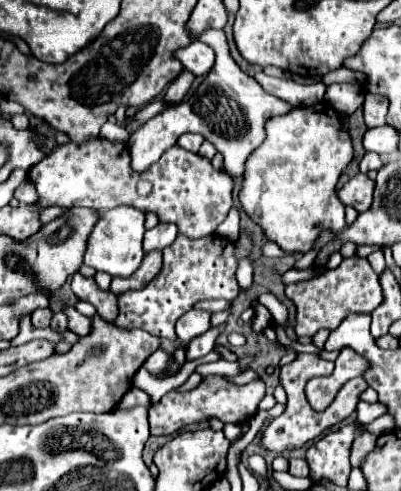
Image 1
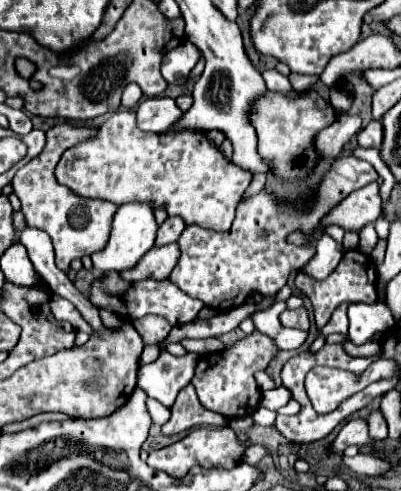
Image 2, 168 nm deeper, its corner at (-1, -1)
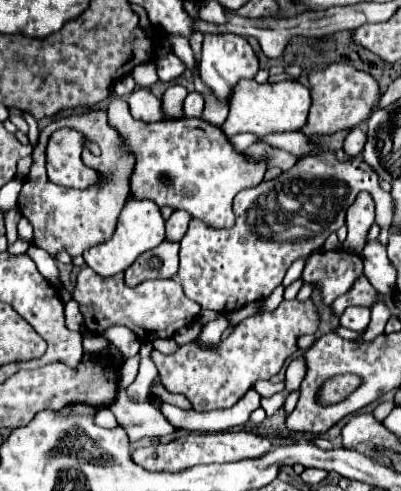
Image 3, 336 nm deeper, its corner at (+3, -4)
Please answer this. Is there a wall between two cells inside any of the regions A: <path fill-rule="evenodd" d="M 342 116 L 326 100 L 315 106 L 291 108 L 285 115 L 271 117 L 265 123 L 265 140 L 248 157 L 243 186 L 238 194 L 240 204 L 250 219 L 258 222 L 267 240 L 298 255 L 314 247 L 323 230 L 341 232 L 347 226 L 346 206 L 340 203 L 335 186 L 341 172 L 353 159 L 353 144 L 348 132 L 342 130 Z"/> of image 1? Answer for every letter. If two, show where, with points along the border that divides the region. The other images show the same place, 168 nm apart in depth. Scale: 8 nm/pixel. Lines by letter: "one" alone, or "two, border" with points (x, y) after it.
A: one

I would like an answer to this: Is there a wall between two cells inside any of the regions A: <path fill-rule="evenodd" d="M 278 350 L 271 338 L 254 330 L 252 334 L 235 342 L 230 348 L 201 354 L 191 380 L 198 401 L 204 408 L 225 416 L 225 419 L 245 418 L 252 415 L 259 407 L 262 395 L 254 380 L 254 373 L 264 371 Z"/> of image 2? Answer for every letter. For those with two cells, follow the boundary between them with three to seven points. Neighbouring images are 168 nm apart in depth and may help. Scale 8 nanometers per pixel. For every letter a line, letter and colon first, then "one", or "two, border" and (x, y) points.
A: one

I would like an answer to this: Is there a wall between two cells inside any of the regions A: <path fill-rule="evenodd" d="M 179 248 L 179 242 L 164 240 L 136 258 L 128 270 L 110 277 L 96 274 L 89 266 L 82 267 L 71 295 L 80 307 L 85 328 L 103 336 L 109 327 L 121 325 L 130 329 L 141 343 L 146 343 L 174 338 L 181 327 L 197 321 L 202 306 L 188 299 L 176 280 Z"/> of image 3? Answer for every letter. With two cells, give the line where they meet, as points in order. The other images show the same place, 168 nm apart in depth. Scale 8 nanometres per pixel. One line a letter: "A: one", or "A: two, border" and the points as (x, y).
A: two, border (123, 273), (123, 282), (128, 286), (134, 286), (146, 279), (175, 278)

